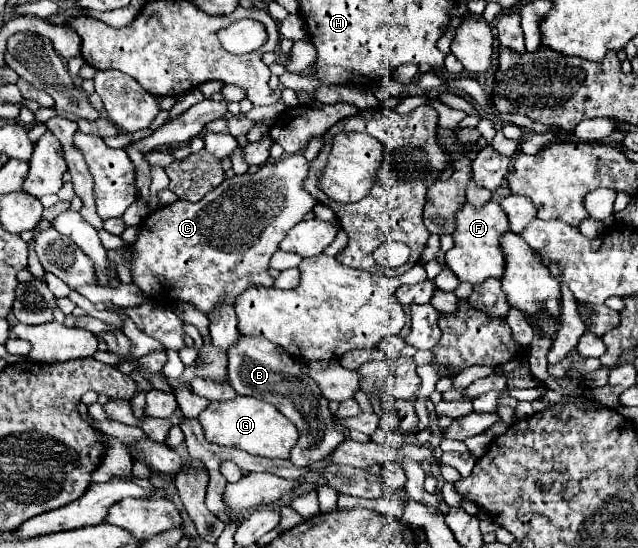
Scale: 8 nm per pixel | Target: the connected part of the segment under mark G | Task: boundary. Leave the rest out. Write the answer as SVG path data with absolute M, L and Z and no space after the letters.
M237 396L227 402L211 402L199 414L197 420L209 442L215 442L219 446L239 448L253 456L263 456L263 458L289 458L291 448L299 440L299 430L293 426L289 418L285 418L273 404L249 396Z

